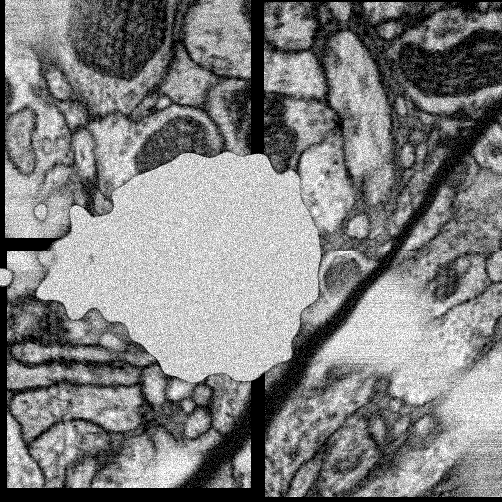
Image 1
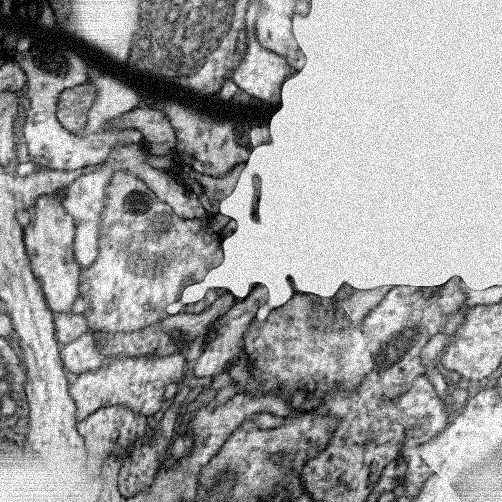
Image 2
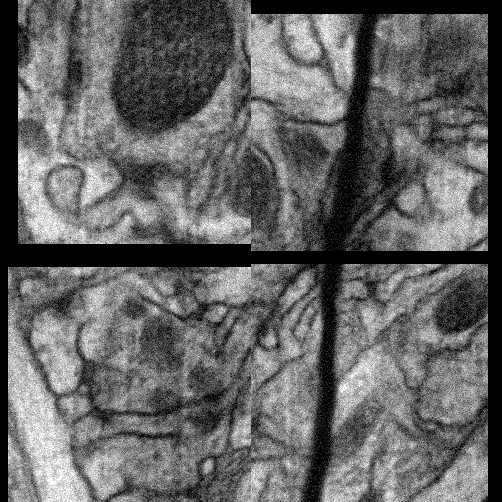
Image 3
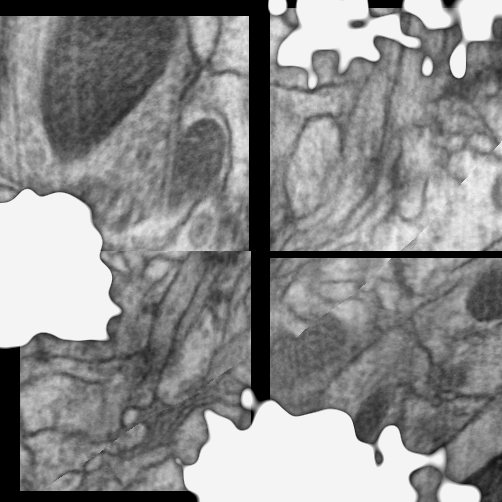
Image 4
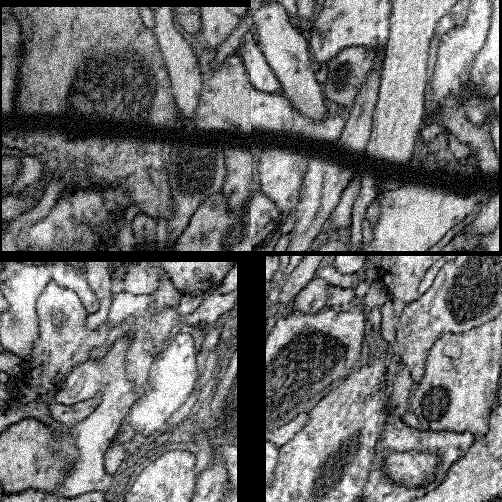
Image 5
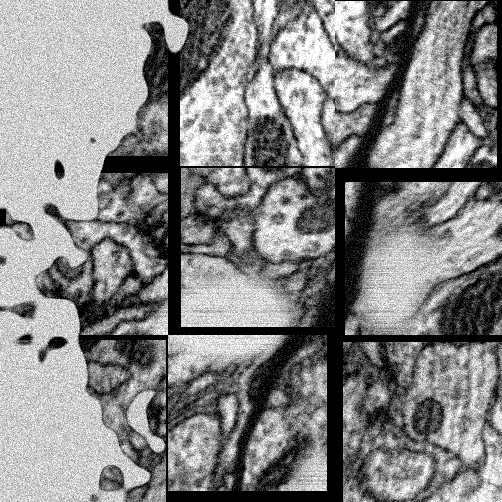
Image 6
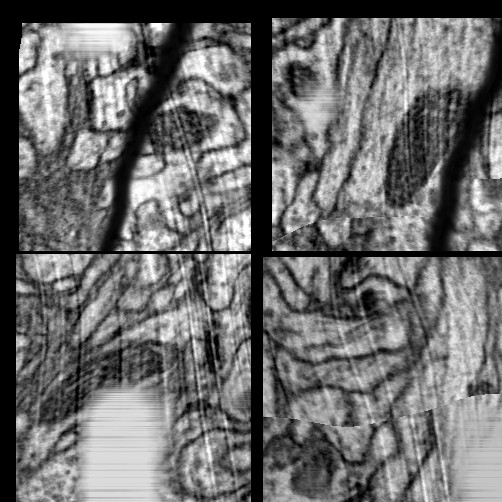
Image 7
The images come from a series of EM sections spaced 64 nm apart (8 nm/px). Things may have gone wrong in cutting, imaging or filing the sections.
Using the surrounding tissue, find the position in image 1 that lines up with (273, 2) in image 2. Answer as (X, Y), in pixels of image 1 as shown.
(206, 24)

